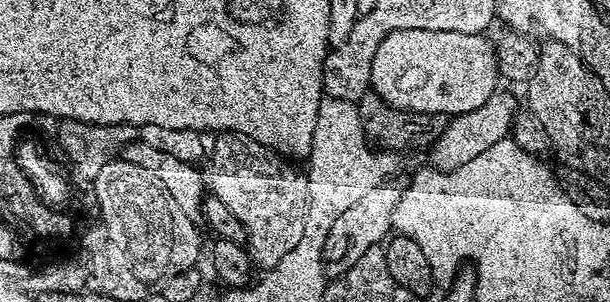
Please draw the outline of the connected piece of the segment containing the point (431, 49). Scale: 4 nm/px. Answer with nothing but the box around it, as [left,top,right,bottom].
[368,29,498,117]

